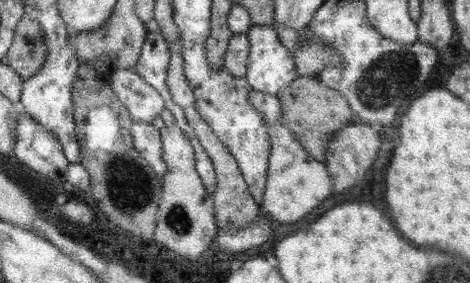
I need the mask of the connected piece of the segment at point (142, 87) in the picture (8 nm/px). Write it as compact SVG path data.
M121 69L108 75L117 99L121 100L131 113L135 123L150 123L157 114L165 110L165 97L159 90L147 83L137 71Z

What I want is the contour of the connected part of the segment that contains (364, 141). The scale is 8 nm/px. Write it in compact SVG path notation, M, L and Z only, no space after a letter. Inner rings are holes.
M354 121L345 128L334 131L329 138L323 141L322 149L325 154L323 164L333 192L341 192L341 190L357 184L365 176L367 168L373 164L373 160L377 158L377 152L379 152L381 142L379 142L377 134L377 127Z

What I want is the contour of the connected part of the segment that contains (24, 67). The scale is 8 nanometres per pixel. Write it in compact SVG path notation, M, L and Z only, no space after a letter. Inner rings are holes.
M25 15L17 26L16 39L5 58L25 79L41 72L48 59L49 45L39 21Z

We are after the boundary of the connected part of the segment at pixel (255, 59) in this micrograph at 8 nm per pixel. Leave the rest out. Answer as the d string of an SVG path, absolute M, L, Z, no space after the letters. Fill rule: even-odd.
M251 24L245 32L249 41L247 74L244 75L252 90L276 95L298 77L291 52L281 44L273 26Z

